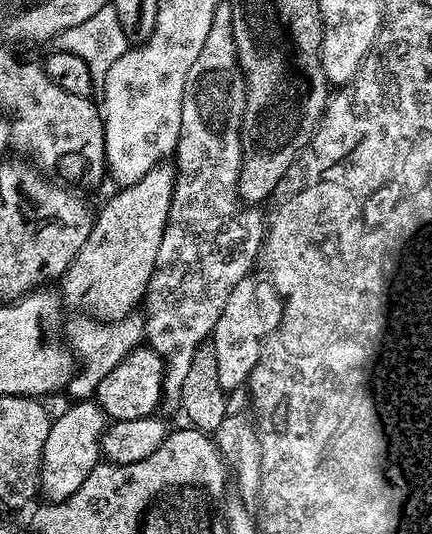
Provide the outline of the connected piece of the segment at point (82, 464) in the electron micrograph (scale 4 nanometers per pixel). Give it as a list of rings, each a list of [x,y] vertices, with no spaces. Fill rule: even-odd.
[[[75,400],[70,404],[72,406],[60,418],[56,417],[52,421],[49,436],[45,440],[45,452],[41,452],[38,493],[42,497],[44,495],[47,502],[60,502],[73,496],[73,492],[77,492],[77,488],[81,488],[81,484],[85,484],[85,476],[89,476],[89,472],[93,472],[93,468],[98,466],[101,461],[99,437],[102,436],[105,429],[105,415],[102,408],[95,400]]]

